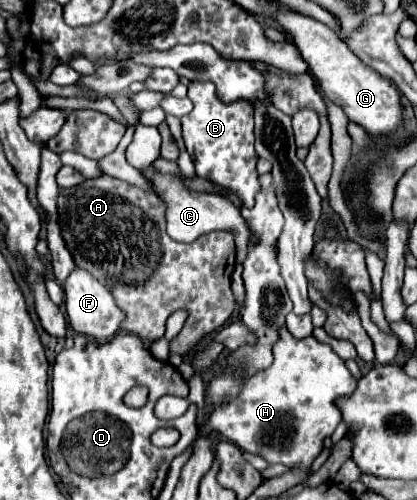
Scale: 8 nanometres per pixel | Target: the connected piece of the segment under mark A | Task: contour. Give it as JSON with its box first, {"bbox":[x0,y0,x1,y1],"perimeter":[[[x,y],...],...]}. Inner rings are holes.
{"bbox":[59,175,235,355],"perimeter":[[[101,175],[97,179],[89,179],[77,187],[61,189],[59,193],[59,225],[63,239],[75,259],[75,263],[89,273],[93,273],[99,281],[103,281],[109,289],[117,307],[125,313],[125,321],[121,329],[133,335],[139,335],[147,341],[157,341],[165,335],[165,321],[177,309],[187,309],[189,319],[183,325],[181,333],[171,341],[171,351],[185,355],[199,341],[213,331],[221,329],[225,321],[235,311],[235,297],[231,291],[231,273],[235,269],[235,239],[233,233],[211,231],[199,237],[193,243],[177,243],[165,233],[163,223],[163,201],[143,191],[127,181]]]}

